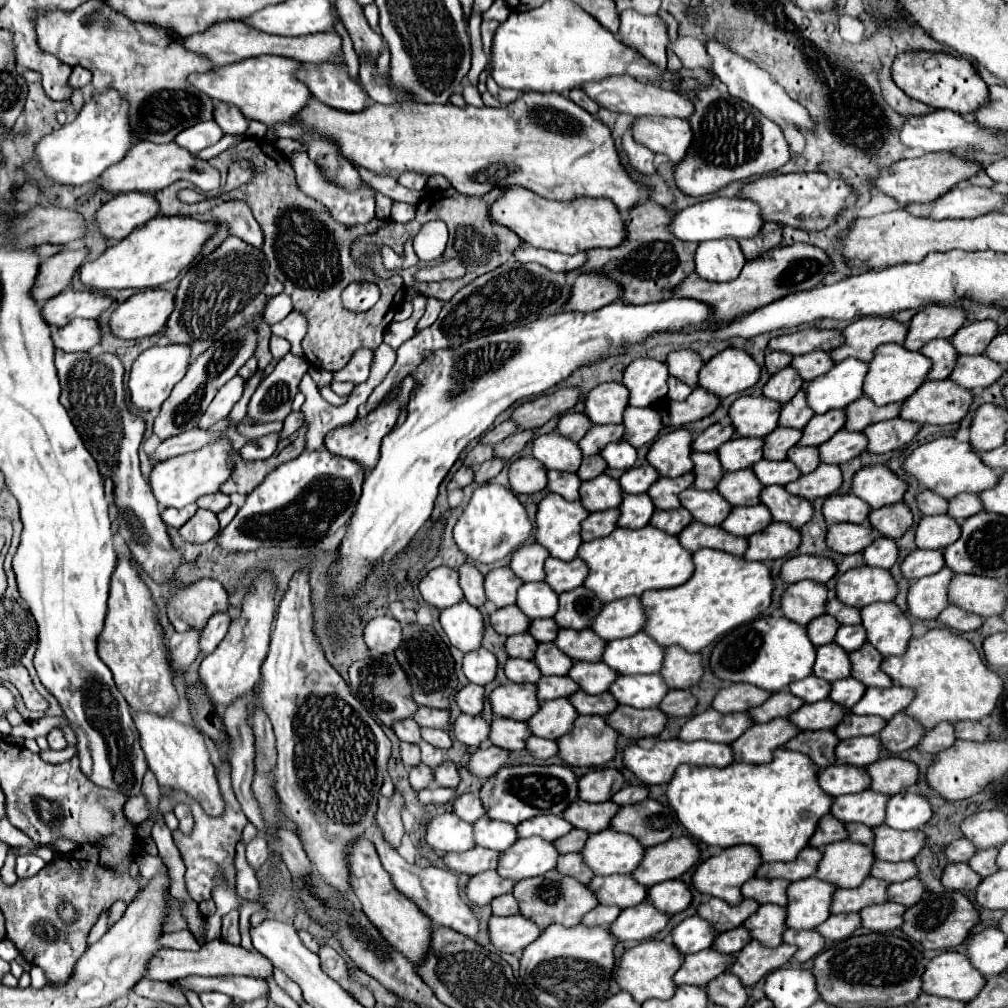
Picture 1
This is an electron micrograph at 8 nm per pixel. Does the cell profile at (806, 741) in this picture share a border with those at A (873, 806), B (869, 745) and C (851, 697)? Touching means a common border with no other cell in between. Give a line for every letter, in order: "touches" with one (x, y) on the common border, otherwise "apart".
A: apart
B: touches (835, 751)
C: apart

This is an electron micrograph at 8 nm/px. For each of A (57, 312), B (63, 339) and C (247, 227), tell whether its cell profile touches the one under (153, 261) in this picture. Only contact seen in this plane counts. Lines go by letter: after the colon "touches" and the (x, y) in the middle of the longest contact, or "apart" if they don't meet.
A: touches (99, 290)
B: apart
C: touches (215, 219)

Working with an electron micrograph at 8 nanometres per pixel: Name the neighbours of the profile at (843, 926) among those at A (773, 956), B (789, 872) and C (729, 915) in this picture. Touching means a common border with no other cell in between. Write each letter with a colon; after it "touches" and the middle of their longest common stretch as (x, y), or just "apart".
A: apart
B: apart
C: apart

